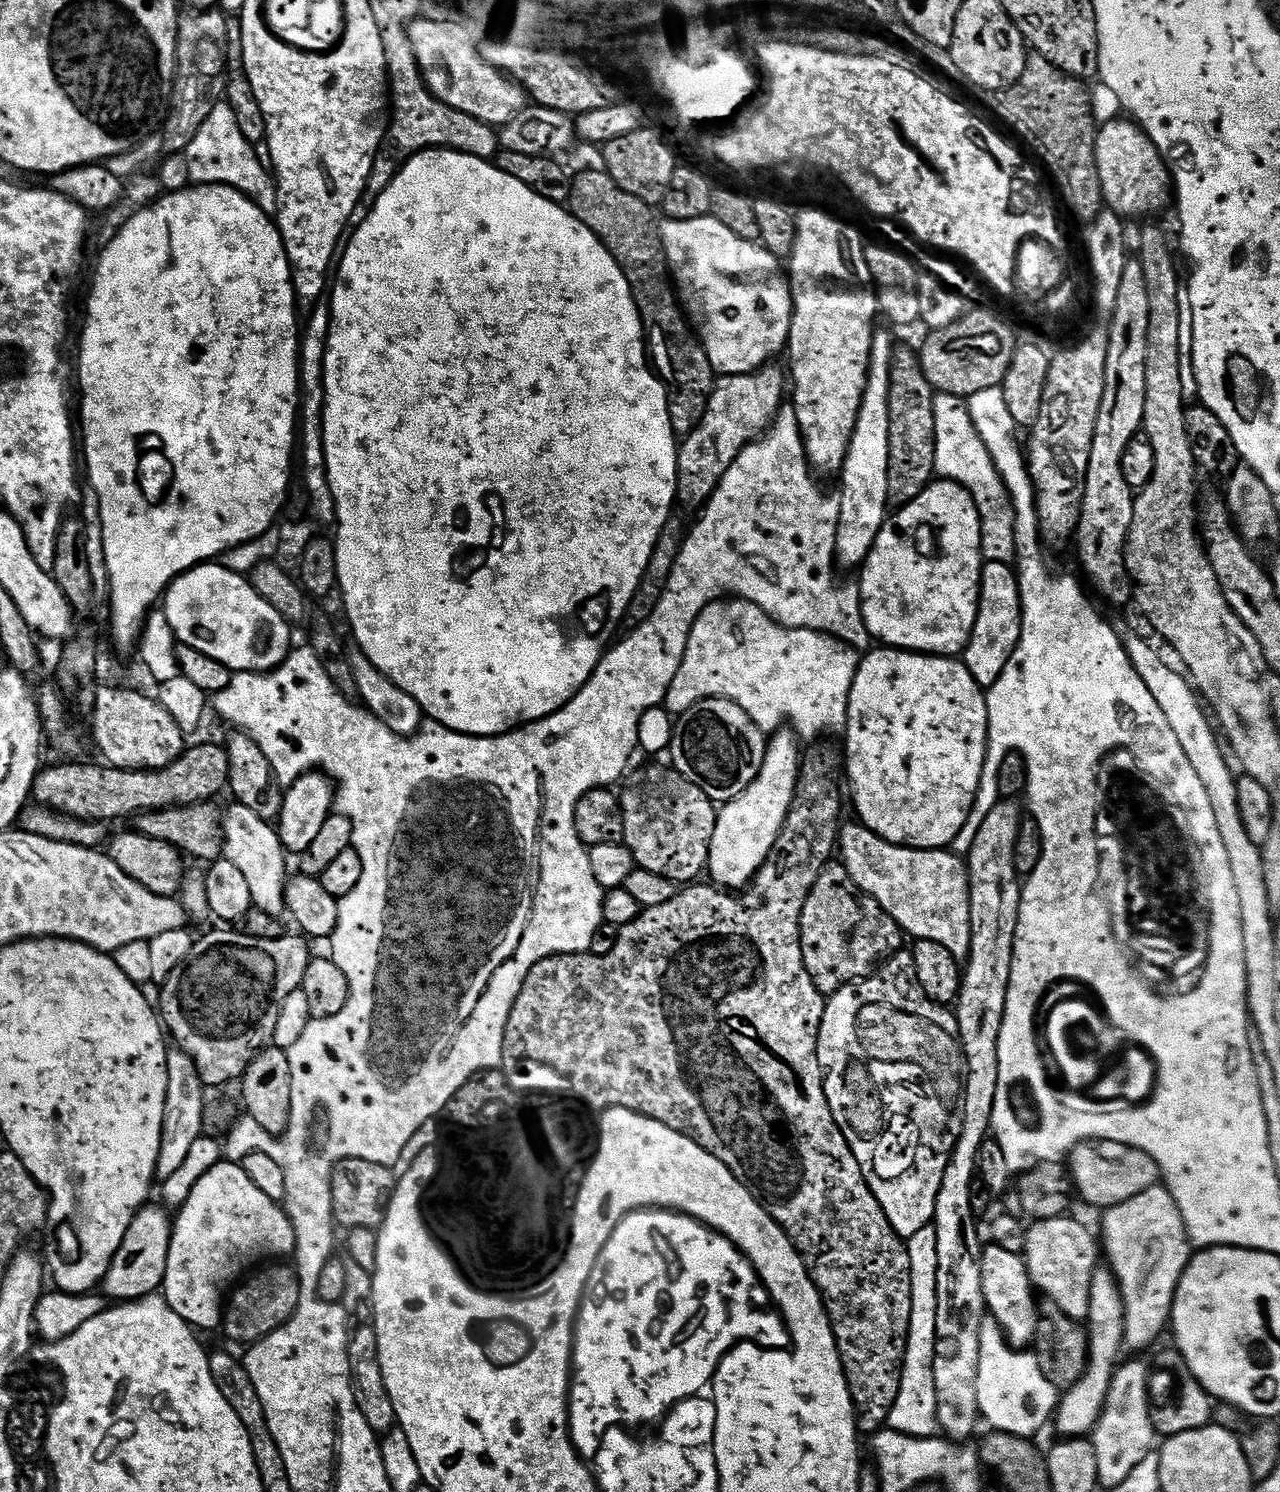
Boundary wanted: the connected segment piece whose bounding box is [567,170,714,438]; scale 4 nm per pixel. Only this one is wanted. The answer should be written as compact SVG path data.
M599 171L584 172L580 177L572 180L572 192L568 195L567 207L573 216L577 216L587 228L596 232L613 258L622 266L632 287L634 302L640 311L640 320L644 323L646 348L650 353L651 363L658 369L658 375L664 381L664 387L668 389L668 409L672 431L677 437L683 438L694 431L698 422L702 422L702 414L706 414L708 399L714 387L714 373L710 366L710 358L706 354L704 345L700 343L700 337L695 335L690 327L690 321L674 287L668 259L664 253L664 243L660 240L658 220L652 217L653 209L634 194L626 194L626 190L622 190L608 177L607 171Z

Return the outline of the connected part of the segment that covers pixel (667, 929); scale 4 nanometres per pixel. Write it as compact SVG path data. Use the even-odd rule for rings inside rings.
M816 744L809 752L807 749L803 753L794 802L778 834L778 842L774 842L767 862L756 872L752 883L739 894L733 894L711 882L693 882L681 887L676 896L670 898L670 902L665 902L663 906L643 909L640 916L634 918L634 922L619 929L617 941L614 942L610 954L602 956L575 952L565 956L551 956L535 964L530 974L526 974L526 982L522 982L522 990L512 1003L510 1018L506 1022L504 1055L512 1062L532 1060L556 1073L567 1081L573 1093L576 1091L581 1096L576 1095L589 1109L603 1102L607 1108L625 1108L670 1126L670 1130L698 1142L702 1150L714 1154L718 1162L722 1162L732 1171L734 1178L738 1178L738 1182L742 1182L742 1186L746 1186L746 1190L754 1194L756 1201L764 1205L766 1214L770 1214L770 1218L774 1218L774 1222L782 1226L784 1233L800 1251L806 1270L812 1275L816 1289L824 1297L824 1309L828 1311L846 1382L850 1386L852 1405L856 1408L857 1429L861 1433L875 1434L887 1425L888 1415L900 1389L900 1364L904 1360L912 1305L910 1258L907 1243L892 1229L882 1206L878 1206L862 1174L862 1166L858 1166L858 1158L854 1158L842 1130L838 1130L838 1122L834 1122L834 1114L830 1114L830 1102L826 1102L824 1089L824 1070L816 1057L826 996L818 990L818 986L814 986L806 970L800 945L802 906L806 906L806 898L814 882L818 882L818 874L822 874L822 870L833 859L838 848L842 827L840 780L842 784L841 769L845 764L845 757L837 745L835 748L832 744Z

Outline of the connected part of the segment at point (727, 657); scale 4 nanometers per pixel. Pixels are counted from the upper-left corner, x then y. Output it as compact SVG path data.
M715 600L706 606L706 610L702 610L702 614L698 614L690 630L690 642L686 642L686 658L682 658L680 672L674 674L674 682L670 682L663 707L669 708L673 714L679 714L690 710L698 700L729 700L742 706L742 710L750 714L752 721L765 734L781 731L787 725L784 724L787 720L801 737L816 736L824 731L840 734L845 731L848 723L850 686L854 686L856 665L861 659L861 653L857 649L851 648L837 636L805 628L787 628L745 600Z

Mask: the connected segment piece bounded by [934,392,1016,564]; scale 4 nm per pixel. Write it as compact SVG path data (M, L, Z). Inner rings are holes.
M942 392L935 397L935 401L934 462L936 463L936 476L941 480L953 480L955 484L961 484L972 495L972 501L980 515L980 529L982 530L980 549L984 552L985 561L993 560L1003 564L1012 564L1016 558L1014 510L1012 499L1009 498L1006 486L1000 477L1000 471L994 466L994 458L990 458L990 450L986 450L970 418L968 405L961 397Z

